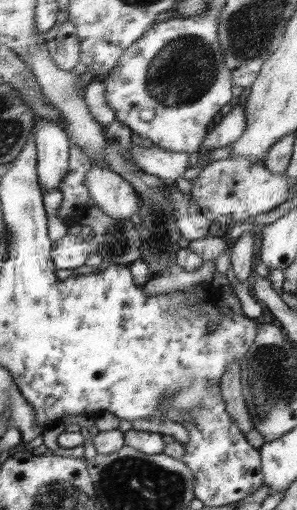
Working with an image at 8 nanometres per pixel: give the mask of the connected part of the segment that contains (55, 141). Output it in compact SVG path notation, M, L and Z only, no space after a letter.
M44 117L35 122L33 135L37 143L37 175L44 194L46 189L58 189L61 178L68 172L72 142L56 121Z

